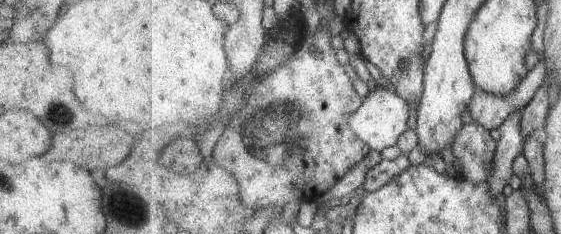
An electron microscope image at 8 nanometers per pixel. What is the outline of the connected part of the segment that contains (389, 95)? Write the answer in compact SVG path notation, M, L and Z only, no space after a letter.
M375 87L365 98L363 107L351 117L351 128L359 133L359 136L367 141L372 149L381 152L393 145L399 145L399 141L409 130L408 121L412 117L410 111L412 111L412 107L407 98L390 89Z

